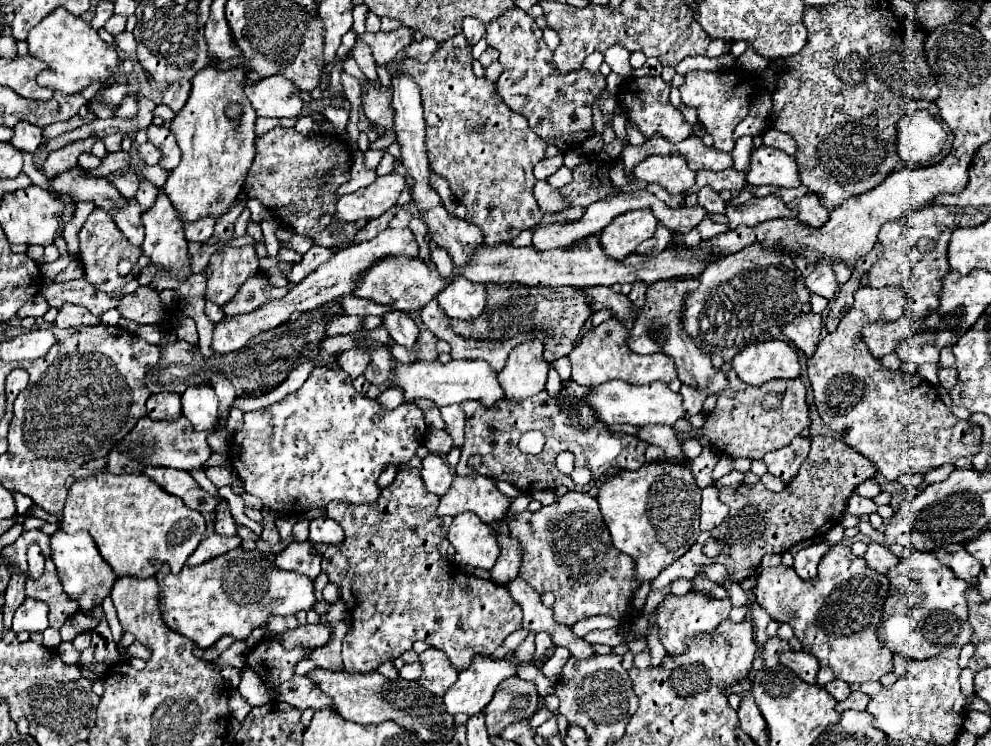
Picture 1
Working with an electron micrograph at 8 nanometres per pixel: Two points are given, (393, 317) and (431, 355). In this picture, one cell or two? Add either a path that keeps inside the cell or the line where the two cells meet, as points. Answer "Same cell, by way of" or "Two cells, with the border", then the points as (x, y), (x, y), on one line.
Two cells, with the border (391, 339), (403, 347), (411, 348), (414, 347), (418, 334), (421, 331)

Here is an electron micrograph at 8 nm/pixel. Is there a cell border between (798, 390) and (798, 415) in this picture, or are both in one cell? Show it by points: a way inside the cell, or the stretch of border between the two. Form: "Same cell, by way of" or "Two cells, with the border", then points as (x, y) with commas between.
Same cell, by way of (800, 403)

